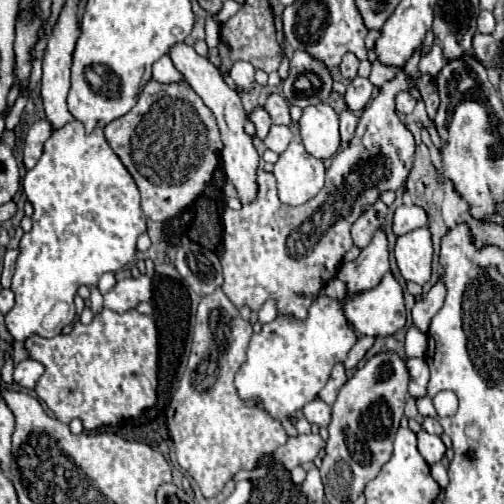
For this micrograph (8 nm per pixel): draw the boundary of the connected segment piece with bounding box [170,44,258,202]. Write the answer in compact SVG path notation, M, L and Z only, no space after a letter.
M174 44L170 50L170 58L174 62L174 66L184 74L186 82L192 86L192 90L204 100L204 104L212 110L220 134L222 134L222 142L224 142L224 150L222 150L222 164L224 164L224 172L228 170L228 178L232 180L232 184L238 190L238 198L242 202L250 202L256 194L256 168L258 168L258 152L252 144L252 138L244 132L244 118L246 112L242 108L240 96L228 88L228 84L222 80L220 72L208 62L208 58L202 58L194 52L192 46L188 44Z

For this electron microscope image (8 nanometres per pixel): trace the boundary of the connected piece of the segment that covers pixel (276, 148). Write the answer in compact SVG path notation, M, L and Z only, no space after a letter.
M272 126L270 128L270 134L266 136L264 144L268 150L276 152L276 154L282 154L286 150L286 146L292 142L294 138L294 132L292 128L286 128L286 126Z

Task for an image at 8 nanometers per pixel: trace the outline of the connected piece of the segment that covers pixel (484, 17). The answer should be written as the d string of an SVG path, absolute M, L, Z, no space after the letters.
M482 10L478 16L478 32L492 34L494 32L494 16L488 10Z

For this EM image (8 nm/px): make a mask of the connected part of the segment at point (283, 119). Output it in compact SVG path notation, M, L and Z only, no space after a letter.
M270 94L266 98L264 108L270 114L270 118L272 118L274 124L286 124L286 126L292 124L290 114L288 114L288 104L286 104L286 100L280 94Z

